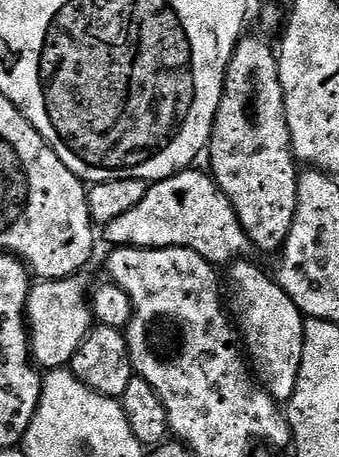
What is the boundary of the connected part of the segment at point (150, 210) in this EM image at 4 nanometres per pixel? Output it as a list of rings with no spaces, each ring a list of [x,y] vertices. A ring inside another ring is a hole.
[[[185,170],[171,176],[169,180],[161,180],[149,187],[146,198],[134,206],[134,210],[126,210],[122,218],[114,218],[106,225],[109,245],[127,246],[129,248],[190,248],[213,266],[231,265],[239,261],[240,256],[250,248],[248,234],[240,224],[238,214],[227,194],[216,185],[207,171]]]

